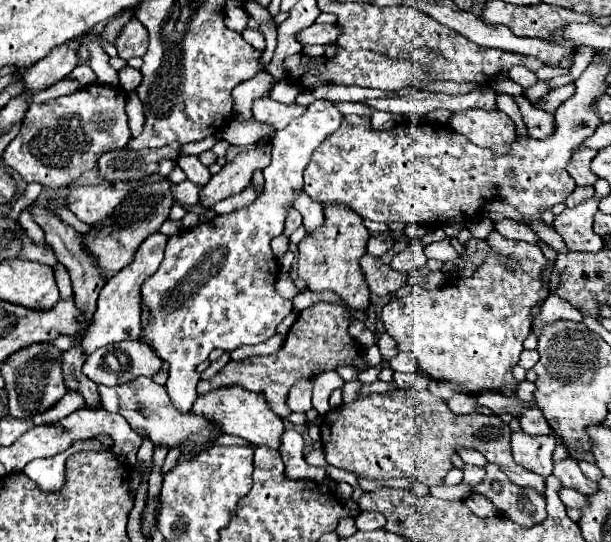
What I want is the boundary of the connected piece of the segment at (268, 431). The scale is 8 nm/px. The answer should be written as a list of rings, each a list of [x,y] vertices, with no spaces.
[[[222,386],[204,396],[198,396],[192,406],[192,412],[202,414],[208,420],[214,420],[222,428],[224,434],[240,436],[240,438],[252,442],[254,446],[268,446],[268,448],[280,446],[280,436],[284,432],[284,424],[272,412],[272,408],[268,408],[268,402],[264,400],[262,394],[250,392],[240,386]]]

